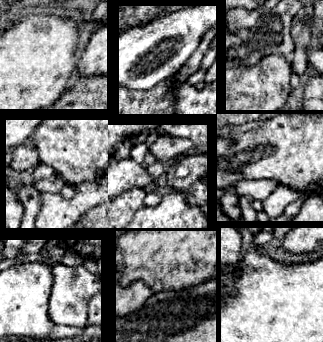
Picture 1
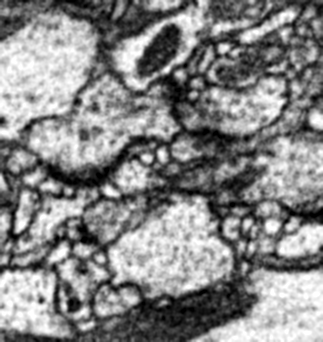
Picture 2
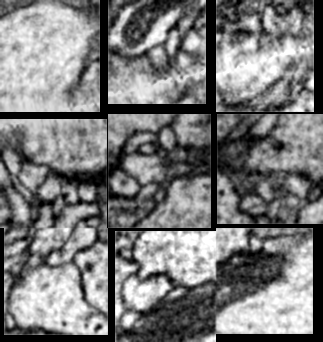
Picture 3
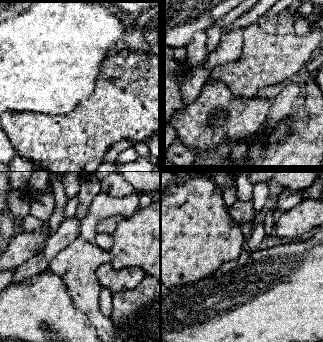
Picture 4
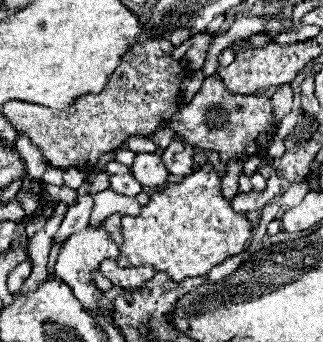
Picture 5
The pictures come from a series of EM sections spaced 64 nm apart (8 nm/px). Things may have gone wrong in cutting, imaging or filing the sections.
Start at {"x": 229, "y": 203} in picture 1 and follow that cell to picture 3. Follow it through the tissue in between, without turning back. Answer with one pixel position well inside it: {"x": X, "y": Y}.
{"x": 254, "y": 206}

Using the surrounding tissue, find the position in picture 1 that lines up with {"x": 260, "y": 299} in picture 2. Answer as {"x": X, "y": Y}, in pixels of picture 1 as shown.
{"x": 272, "y": 285}

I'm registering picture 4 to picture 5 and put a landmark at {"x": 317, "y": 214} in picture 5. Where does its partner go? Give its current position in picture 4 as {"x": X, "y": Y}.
{"x": 312, "y": 217}

